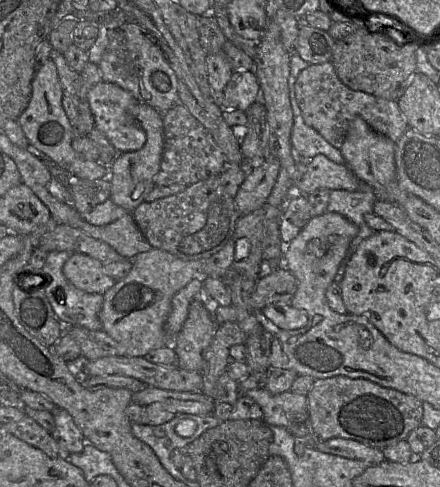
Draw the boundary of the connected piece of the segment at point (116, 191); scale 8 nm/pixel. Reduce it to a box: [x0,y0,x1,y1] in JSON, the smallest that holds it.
[106,102,164,213]

